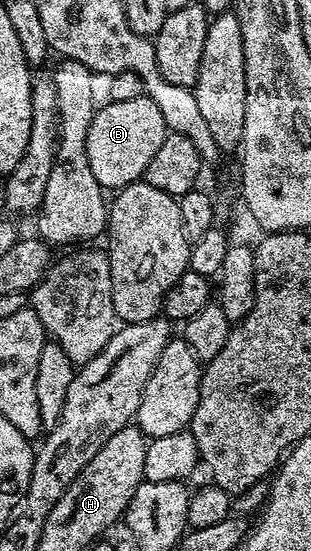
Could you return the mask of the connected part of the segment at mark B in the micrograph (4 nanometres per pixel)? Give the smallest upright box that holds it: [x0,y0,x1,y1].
[87,95,167,189]

